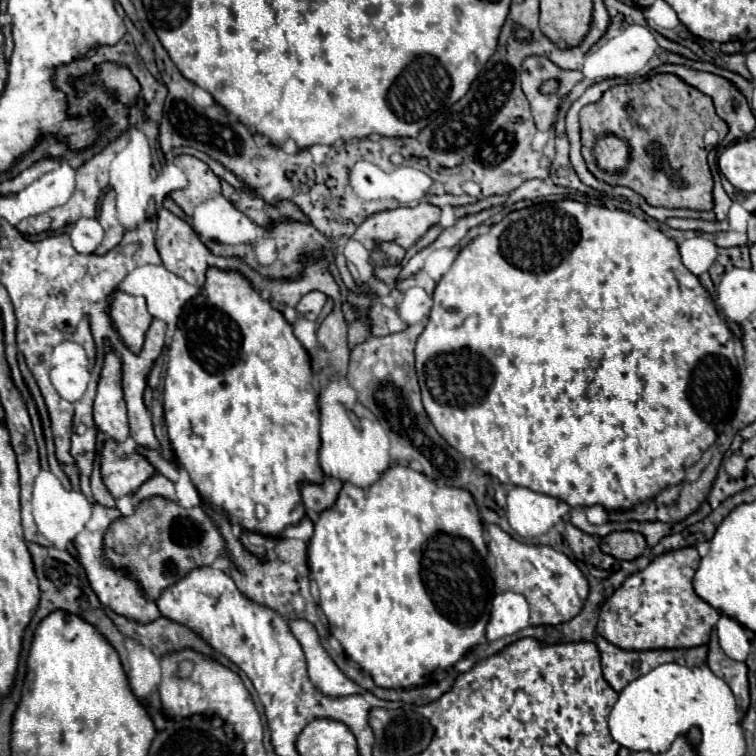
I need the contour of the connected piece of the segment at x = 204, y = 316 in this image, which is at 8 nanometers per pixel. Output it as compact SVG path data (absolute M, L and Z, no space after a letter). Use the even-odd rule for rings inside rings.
M210 267L200 293L184 305L184 311L178 319L178 327L174 331L172 343L168 347L168 367L166 367L164 395L162 397L164 397L166 431L168 431L168 439L172 443L174 455L176 455L178 463L190 473L190 479L196 485L200 495L204 495L210 503L214 503L214 505L222 507L224 511L228 511L230 517L234 521L238 521L244 529L254 529L262 535L280 533L288 525L294 525L304 517L300 485L304 481L320 483L324 479L324 473L322 473L320 463L318 463L320 421L318 421L318 395L312 387L310 359L308 359L306 349L296 339L292 325L284 319L284 315L280 311L276 311L272 307L272 303L268 299L260 297L260 293L252 287L252 283L248 283L248 279L244 279L244 275L240 275L240 271L216 271L216 267ZM256 505L266 507L266 517L264 519L256 517Z

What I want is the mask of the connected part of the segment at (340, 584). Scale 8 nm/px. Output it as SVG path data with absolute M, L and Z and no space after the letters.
M398 463L388 467L380 475L380 479L372 483L368 489L360 489L352 483L344 483L336 503L318 515L318 521L314 523L314 535L308 543L310 575L318 585L318 603L330 623L330 633L340 641L346 655L354 659L366 673L372 675L378 687L388 687L388 689L406 689L406 687L422 685L422 677L430 675L434 669L438 667L450 669L470 649L474 649L480 643L486 643L484 629L490 619L490 605L494 597L494 581L488 575L486 555L488 551L482 537L482 521L472 495L466 489L438 487L432 479L426 479L422 473Z

